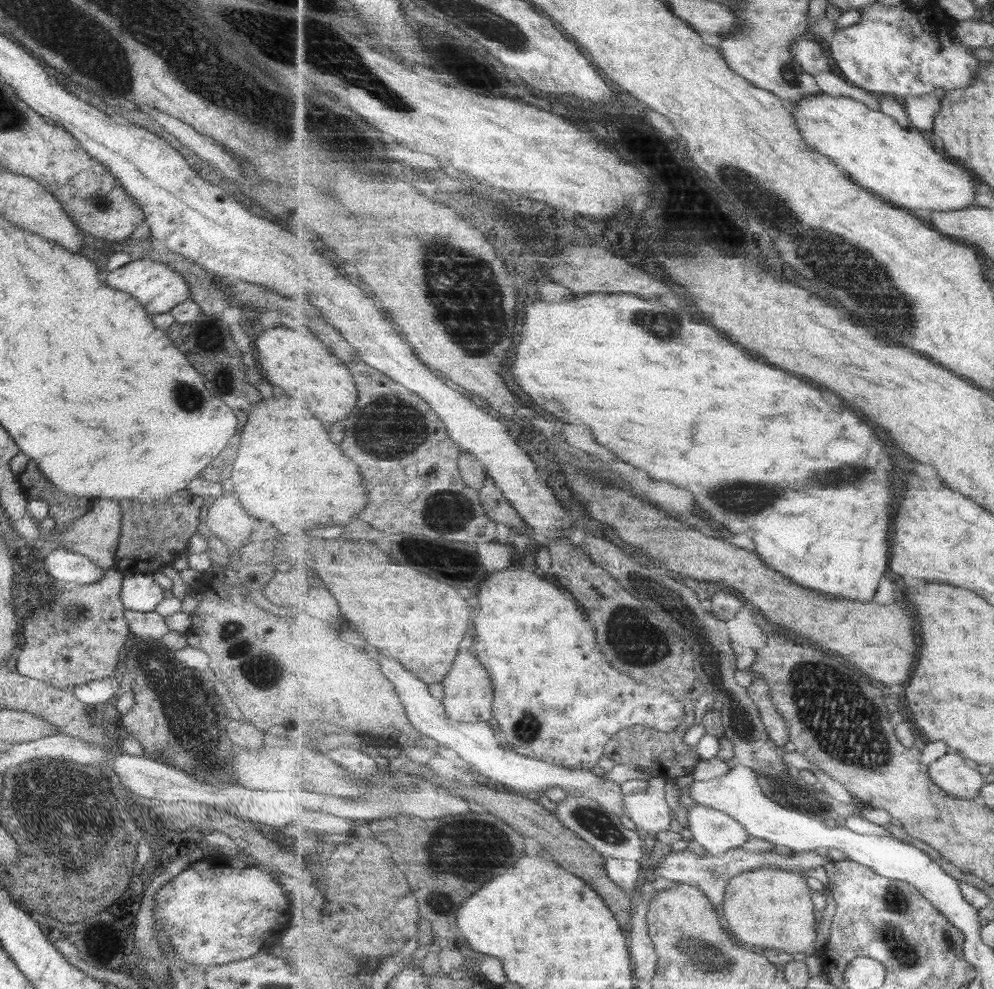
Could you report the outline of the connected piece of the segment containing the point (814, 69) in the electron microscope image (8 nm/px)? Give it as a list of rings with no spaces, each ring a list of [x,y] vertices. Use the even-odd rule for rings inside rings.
[[[799,36],[792,45],[792,53],[796,56],[796,61],[809,73],[816,77],[818,74],[829,72],[831,64],[829,57],[825,55],[825,50],[818,45],[817,41],[807,40],[805,36]]]

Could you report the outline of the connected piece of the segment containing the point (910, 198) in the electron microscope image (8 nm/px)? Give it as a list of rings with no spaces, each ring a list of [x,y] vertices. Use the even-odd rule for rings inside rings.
[[[819,93],[816,95],[809,95],[808,97],[803,97],[798,103],[787,102],[789,109],[792,111],[792,115],[795,117],[797,126],[801,131],[801,134],[804,136],[805,142],[808,142],[808,145],[811,148],[814,148],[817,152],[828,156],[833,162],[837,162],[839,166],[843,166],[843,170],[857,182],[857,184],[861,184],[861,186],[865,186],[865,188],[869,188],[869,190],[873,191],[874,194],[881,194],[881,196],[885,196],[885,198],[889,198],[891,202],[895,202],[895,204],[899,204],[899,206],[905,206],[905,209],[912,210],[963,210],[963,208],[967,208],[967,206],[971,207],[973,204],[973,198],[975,198],[975,178],[973,178],[973,174],[969,172],[969,170],[965,170],[965,168],[961,168],[961,166],[955,166],[955,164],[951,164],[951,162],[947,162],[935,148],[931,148],[929,144],[927,144],[927,140],[919,134],[919,130],[913,129],[912,127],[904,127],[901,126],[895,118],[885,114],[884,112],[879,112],[879,110],[873,110],[869,108],[867,104],[861,102],[860,100],[855,100],[855,98],[851,98],[850,96],[831,96],[827,93]]]

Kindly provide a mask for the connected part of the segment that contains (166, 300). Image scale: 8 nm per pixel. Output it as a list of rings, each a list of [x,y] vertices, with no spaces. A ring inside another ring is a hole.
[[[154,257],[130,260],[127,264],[108,272],[104,283],[115,290],[129,294],[151,316],[167,313],[173,305],[189,299],[188,286],[183,277],[178,272],[171,270],[166,264],[155,260]]]

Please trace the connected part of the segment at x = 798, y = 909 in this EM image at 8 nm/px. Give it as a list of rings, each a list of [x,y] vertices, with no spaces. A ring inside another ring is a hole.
[[[762,867],[735,876],[727,886],[724,917],[741,944],[756,949],[777,949],[798,957],[813,956],[817,930],[815,904],[807,880],[798,872]]]

